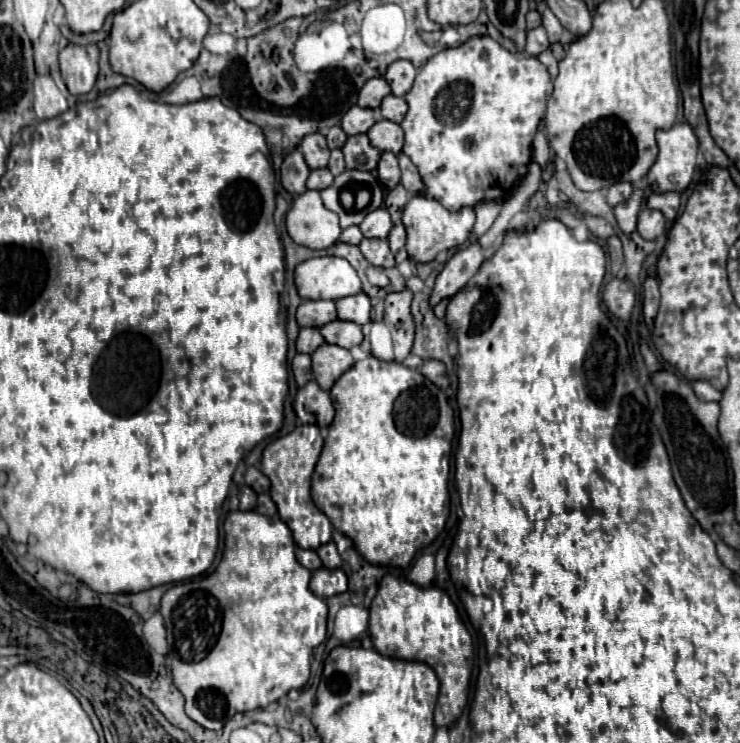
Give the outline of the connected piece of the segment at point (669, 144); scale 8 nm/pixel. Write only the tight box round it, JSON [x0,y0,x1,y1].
[647,122,697,194]

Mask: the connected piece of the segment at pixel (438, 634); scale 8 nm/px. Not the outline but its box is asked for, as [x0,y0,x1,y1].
[369,576,473,726]

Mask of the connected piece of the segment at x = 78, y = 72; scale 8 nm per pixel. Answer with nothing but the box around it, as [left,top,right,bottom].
[59,44,99,94]

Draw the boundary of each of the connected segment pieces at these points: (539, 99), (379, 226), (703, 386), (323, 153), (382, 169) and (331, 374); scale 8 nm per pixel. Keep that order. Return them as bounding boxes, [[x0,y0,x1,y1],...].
[[401,36,551,212],[359,208,393,240],[691,380,721,402],[299,134,329,170],[377,152,401,188],[311,344,355,392]]

